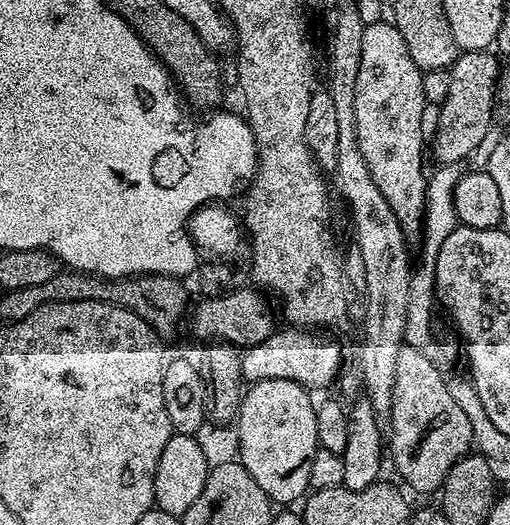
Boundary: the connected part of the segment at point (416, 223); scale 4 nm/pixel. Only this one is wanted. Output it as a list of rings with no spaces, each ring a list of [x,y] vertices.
[[[376,21],[365,24],[362,35],[362,63],[358,67],[358,83],[354,91],[354,123],[356,138],[362,151],[362,159],[366,159],[366,167],[370,167],[370,179],[374,179],[374,187],[382,191],[382,199],[390,203],[390,211],[398,219],[405,238],[419,238],[424,227],[424,204],[426,203],[426,187],[428,179],[424,169],[424,153],[426,157],[426,138],[422,135],[422,107],[426,104],[422,95],[422,79],[424,73],[410,59],[410,51],[406,51],[406,39],[396,29],[395,24]]]

